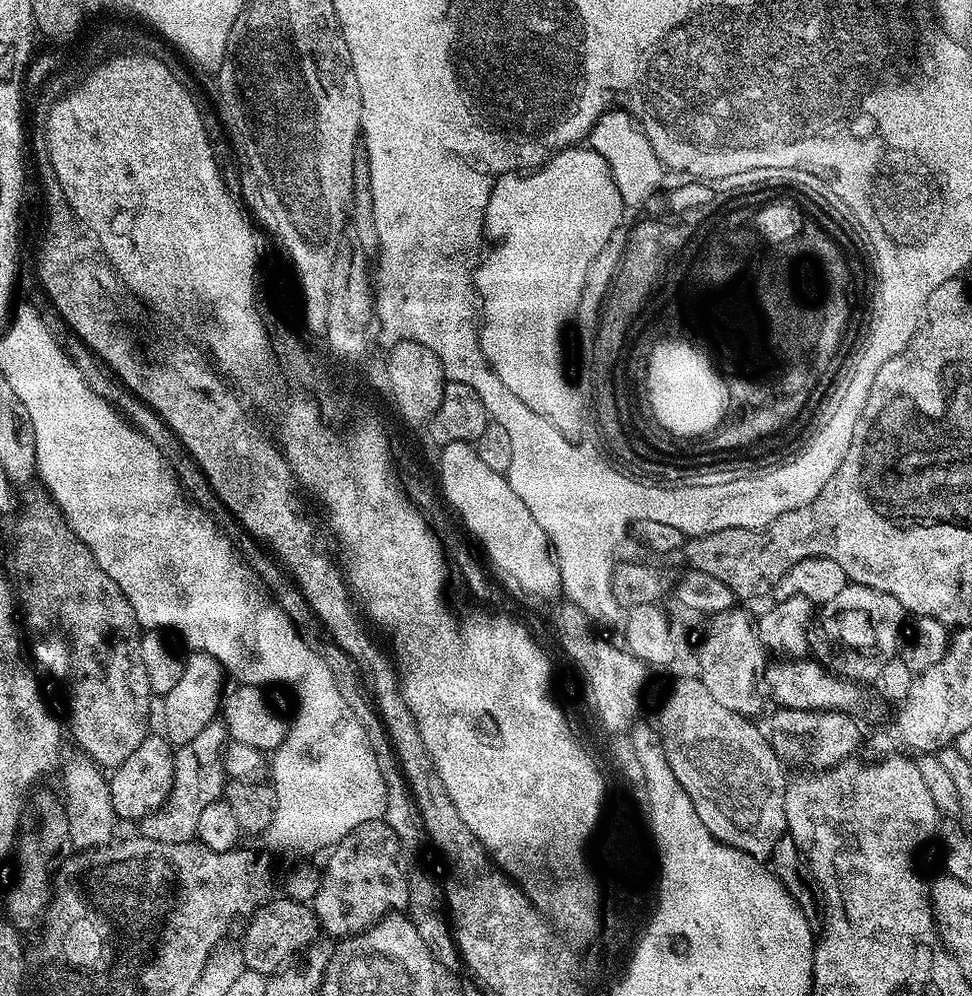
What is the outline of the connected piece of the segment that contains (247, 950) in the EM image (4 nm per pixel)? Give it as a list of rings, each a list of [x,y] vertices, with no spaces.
[[[287,898],[274,900],[265,903],[251,917],[248,929],[244,932],[244,948],[242,947],[242,959],[245,965],[251,971],[260,972],[266,978],[279,973],[287,965],[284,963],[295,952],[310,947],[315,942],[316,935],[321,935],[322,932],[315,912],[307,903],[299,903]]]

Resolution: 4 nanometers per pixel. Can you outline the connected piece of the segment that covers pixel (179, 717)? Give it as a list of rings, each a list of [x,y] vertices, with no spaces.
[[[193,651],[191,655],[192,657],[184,660],[182,678],[178,678],[174,690],[170,690],[170,694],[162,697],[164,724],[168,727],[166,736],[176,746],[196,741],[198,734],[202,734],[202,730],[206,730],[214,723],[224,694],[222,686],[226,670],[220,660],[216,656],[210,655],[209,652]]]

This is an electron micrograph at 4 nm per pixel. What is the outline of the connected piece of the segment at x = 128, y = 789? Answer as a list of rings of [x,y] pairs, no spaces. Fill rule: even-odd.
[[[148,735],[140,743],[138,750],[134,750],[134,754],[130,754],[130,758],[126,758],[126,762],[111,773],[108,785],[112,795],[112,805],[121,821],[144,820],[153,812],[157,812],[172,794],[176,765],[174,748],[163,735],[160,736]]]

